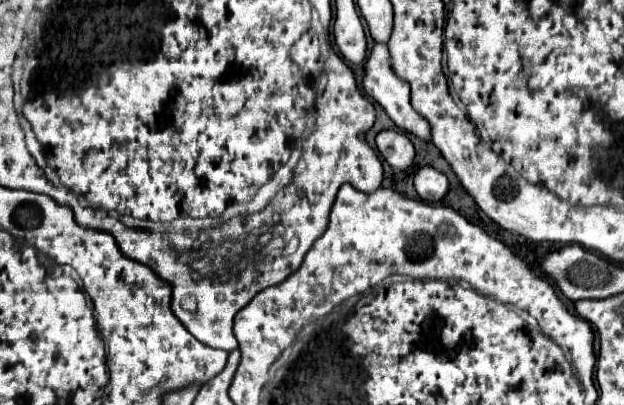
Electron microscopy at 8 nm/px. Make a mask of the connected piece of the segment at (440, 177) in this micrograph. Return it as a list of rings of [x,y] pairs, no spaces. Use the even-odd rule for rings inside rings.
[[[421,166],[415,172],[415,190],[421,196],[421,200],[425,202],[437,202],[441,200],[447,190],[449,190],[449,180],[445,174],[441,174],[439,170],[431,168],[431,166]]]

